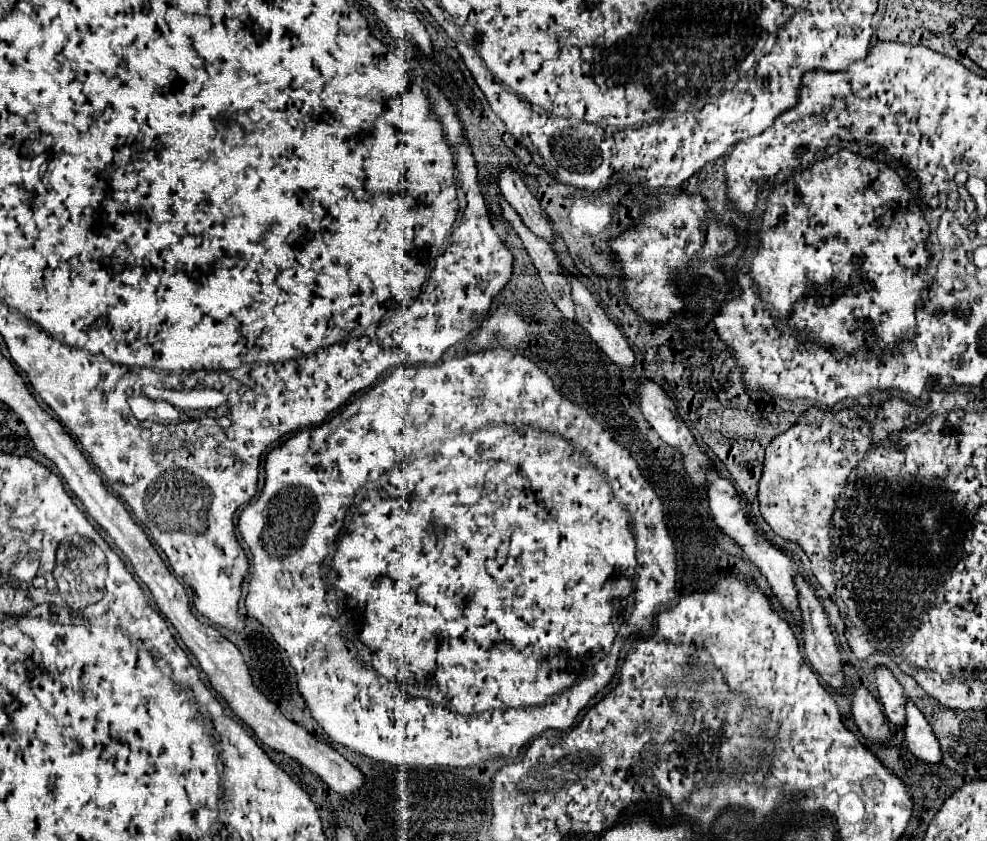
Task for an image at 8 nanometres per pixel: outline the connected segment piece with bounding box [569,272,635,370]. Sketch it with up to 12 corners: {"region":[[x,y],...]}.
{"region":[[579,276],[573,284],[575,322],[621,370],[635,364],[625,336],[607,318]]}

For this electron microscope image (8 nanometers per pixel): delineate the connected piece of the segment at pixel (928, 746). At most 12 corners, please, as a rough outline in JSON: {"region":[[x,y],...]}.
{"region":[[911,700],[905,702],[907,748],[923,762],[941,760],[931,724]]}

